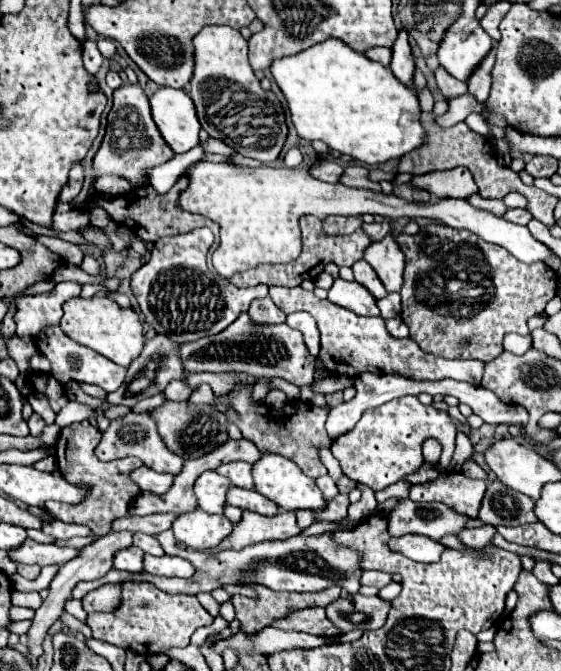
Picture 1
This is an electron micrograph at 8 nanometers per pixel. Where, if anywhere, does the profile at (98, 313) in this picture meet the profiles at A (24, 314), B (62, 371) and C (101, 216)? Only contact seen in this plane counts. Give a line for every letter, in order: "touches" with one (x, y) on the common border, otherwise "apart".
A: touches (62, 307)
B: touches (90, 348)
C: apart

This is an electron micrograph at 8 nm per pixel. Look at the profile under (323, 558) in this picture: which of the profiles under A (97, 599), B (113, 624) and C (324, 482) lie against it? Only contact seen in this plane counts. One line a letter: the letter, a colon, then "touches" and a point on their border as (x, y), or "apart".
A: touches (99, 586)
B: touches (158, 587)
C: apart

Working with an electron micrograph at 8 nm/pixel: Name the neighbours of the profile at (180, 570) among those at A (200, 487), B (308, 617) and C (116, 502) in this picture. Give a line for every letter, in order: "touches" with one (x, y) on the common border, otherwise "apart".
A: apart
B: apart
C: apart

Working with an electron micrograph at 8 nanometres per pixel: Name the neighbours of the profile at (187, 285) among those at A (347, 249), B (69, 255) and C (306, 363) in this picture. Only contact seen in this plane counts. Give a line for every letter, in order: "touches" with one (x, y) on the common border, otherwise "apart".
A: touches (246, 286)
B: apart
C: touches (214, 334)

